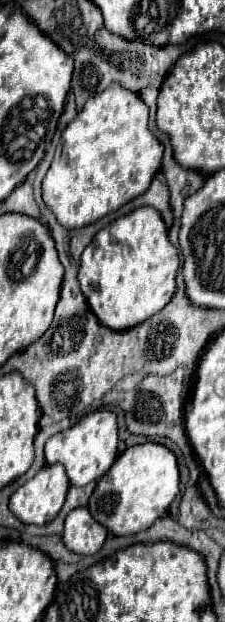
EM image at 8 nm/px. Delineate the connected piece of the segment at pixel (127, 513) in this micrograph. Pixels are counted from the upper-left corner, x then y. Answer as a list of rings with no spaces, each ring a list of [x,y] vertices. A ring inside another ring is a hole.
[[[155,442],[127,448],[105,476],[89,500],[89,512],[115,536],[129,536],[147,530],[157,518],[167,514],[169,504],[179,492],[179,468],[175,454]]]

